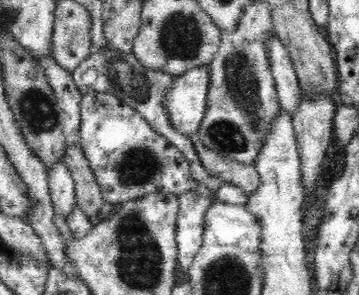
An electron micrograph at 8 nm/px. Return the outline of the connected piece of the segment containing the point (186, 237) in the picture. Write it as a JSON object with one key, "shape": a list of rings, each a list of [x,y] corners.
{"shape":[[[186,191],[177,197],[179,202],[176,221],[178,264],[182,270],[188,271],[196,254],[202,248],[205,212],[212,202],[196,191]]]}

